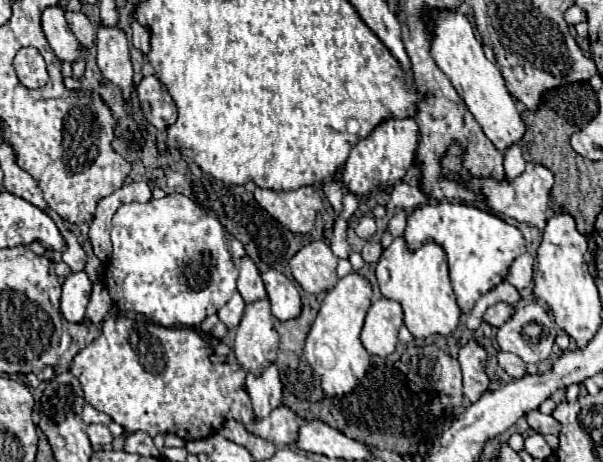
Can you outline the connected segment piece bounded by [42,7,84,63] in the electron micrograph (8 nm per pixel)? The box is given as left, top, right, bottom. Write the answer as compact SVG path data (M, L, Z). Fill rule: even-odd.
M62 7L44 9L42 29L44 29L44 35L50 43L50 47L54 49L54 53L60 61L74 63L76 59L82 57L84 49L82 49L80 41L74 37L74 33L70 31L70 27L64 19L64 9Z

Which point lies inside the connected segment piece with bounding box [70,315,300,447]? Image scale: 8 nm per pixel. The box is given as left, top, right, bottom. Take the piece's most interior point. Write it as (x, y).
(149, 378)

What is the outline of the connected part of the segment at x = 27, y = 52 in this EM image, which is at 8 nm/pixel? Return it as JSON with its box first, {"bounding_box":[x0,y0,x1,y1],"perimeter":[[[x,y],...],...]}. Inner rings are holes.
{"bounding_box":[13,47,48,89],"perimeter":[[[34,47],[20,49],[14,57],[13,65],[20,83],[26,85],[28,89],[38,89],[48,83],[46,63],[38,49],[34,49]]]}

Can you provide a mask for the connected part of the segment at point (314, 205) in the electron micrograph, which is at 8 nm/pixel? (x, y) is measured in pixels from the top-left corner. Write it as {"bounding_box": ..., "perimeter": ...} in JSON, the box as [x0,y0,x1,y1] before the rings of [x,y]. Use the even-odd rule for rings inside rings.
{"bounding_box":[254,185,322,235],"perimeter":[[[310,185],[294,191],[256,189],[254,197],[280,225],[302,235],[314,229],[316,215],[322,209],[322,197]]]}

